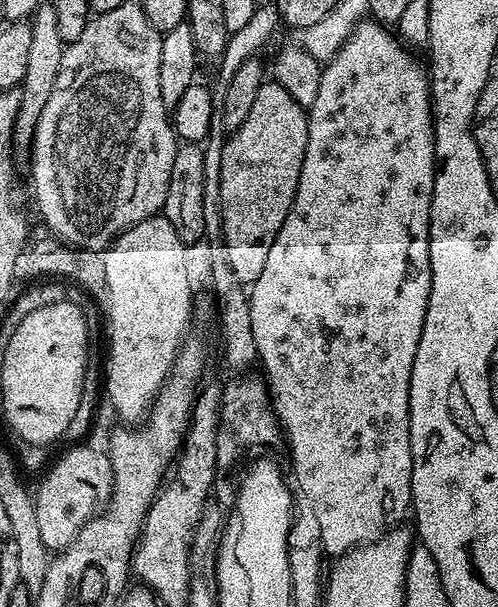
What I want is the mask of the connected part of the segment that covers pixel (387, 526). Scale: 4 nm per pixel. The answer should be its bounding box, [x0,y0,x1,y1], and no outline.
[248,21,437,557]

